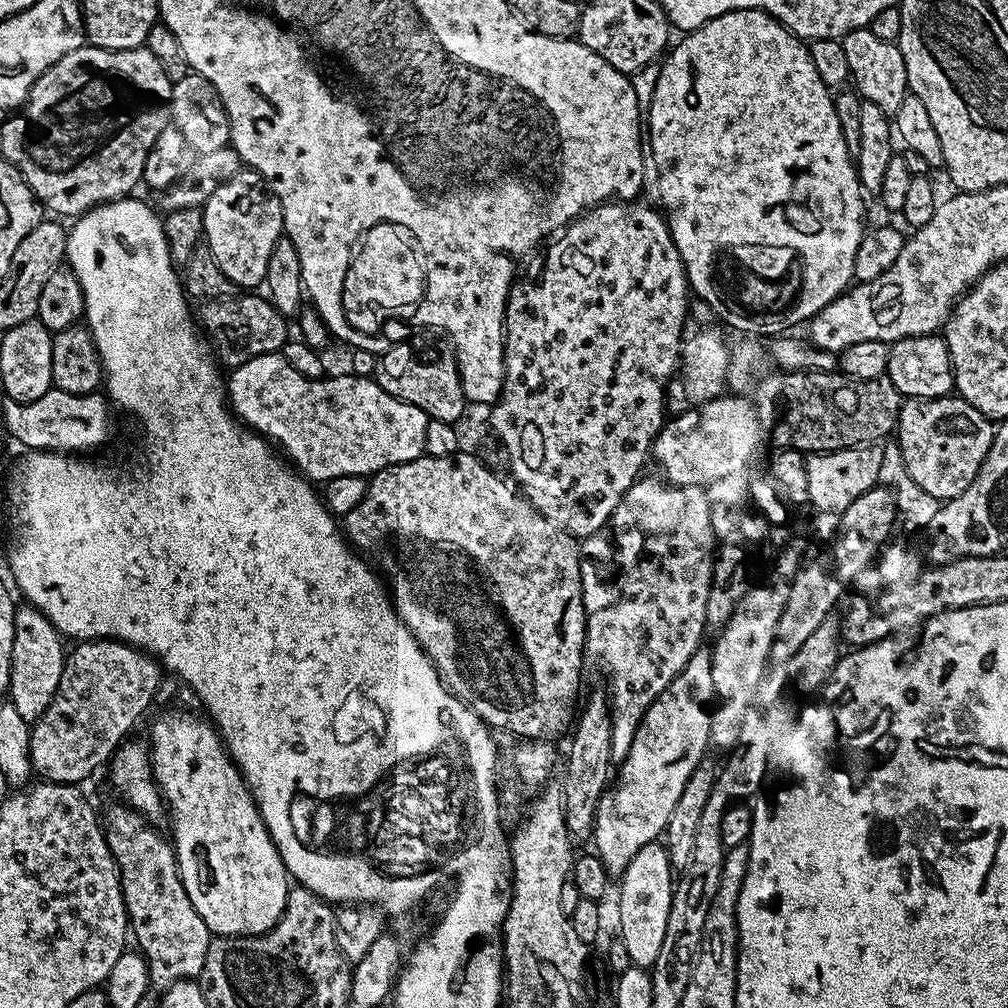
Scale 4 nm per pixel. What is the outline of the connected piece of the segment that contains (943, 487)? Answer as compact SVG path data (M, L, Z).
M949 394L936 399L908 398L900 405L894 440L900 443L900 456L904 459L904 468L908 471L909 478L917 484L916 488L943 502L962 494L962 490L966 490L966 486L974 482L992 445L995 429L993 421L986 419L974 406L970 406L957 395Z

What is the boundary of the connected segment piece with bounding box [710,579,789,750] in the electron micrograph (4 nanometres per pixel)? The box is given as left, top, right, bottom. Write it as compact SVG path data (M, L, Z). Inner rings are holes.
M787 579L780 580L777 584L764 584L752 587L743 600L736 607L734 614L728 619L727 624L719 629L716 645L711 645L712 654L712 673L714 674L714 707L711 709L712 714L712 738L711 743L716 744L723 750L733 747L734 741L737 739L738 730L744 725L745 718L752 711L752 703L758 694L758 686L764 680L766 673L770 668L768 655L770 654L770 646L776 637L776 627L778 626L778 618L782 618L782 610L784 603L788 597Z

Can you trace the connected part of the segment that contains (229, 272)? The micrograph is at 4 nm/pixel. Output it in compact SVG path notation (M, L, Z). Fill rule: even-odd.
M242 170L234 178L222 182L222 186L218 186L218 190L214 190L214 194L210 194L210 198L202 206L202 211L206 247L212 259L222 270L222 274L226 274L226 278L230 278L230 282L234 286L240 287L241 284L244 287L241 289L259 289L267 278L267 266L271 252L281 236L284 235L282 206L278 202L278 198L272 195L255 170Z

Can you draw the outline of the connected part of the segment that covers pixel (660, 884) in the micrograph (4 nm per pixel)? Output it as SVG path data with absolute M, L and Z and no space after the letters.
M658 842L640 848L638 854L627 864L620 879L622 879L618 898L620 942L626 946L629 963L633 967L648 970L657 961L662 948L672 905L674 870L667 849Z

